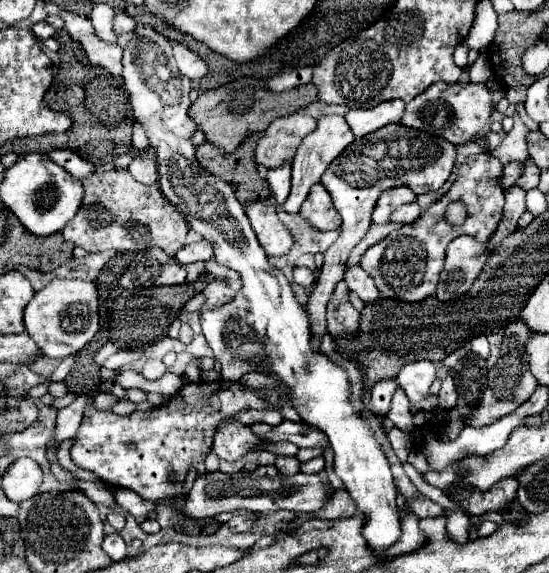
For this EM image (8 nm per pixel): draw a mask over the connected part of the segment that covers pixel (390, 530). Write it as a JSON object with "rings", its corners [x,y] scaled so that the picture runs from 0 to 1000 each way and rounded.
{"rings":[[[251,42],[240,70],[226,80],[222,115],[226,119],[222,119],[219,133],[226,140],[230,161],[237,164],[240,206],[244,206],[244,213],[255,213],[262,220],[266,237],[273,244],[273,255],[288,269],[284,283],[288,283],[291,335],[299,339],[299,346],[310,356],[317,356],[339,377],[342,394],[390,429],[393,457],[430,471],[441,485],[441,503],[423,520],[423,527],[415,527],[401,538],[390,538],[390,541],[372,541],[364,548],[368,583],[375,586],[375,593],[390,614],[390,625],[404,639],[404,646],[401,646],[404,663],[434,667],[452,649],[492,649],[521,670],[521,677],[528,684],[528,702],[532,702],[536,716],[546,723],[550,736],[587,750],[597,761],[601,778],[608,785],[608,820],[623,834],[623,841],[630,845],[630,855],[638,859],[638,866],[648,876],[648,883],[656,887],[656,894],[667,897],[663,939],[670,942],[670,953],[685,967],[699,963],[707,953],[714,953],[729,939],[729,897],[721,890],[721,845],[718,845],[718,834],[710,824],[707,799],[696,789],[696,778],[689,775],[689,768],[685,768],[674,740],[659,726],[659,719],[638,705],[641,674],[638,674],[634,653],[612,632],[605,632],[590,614],[583,614],[583,607],[572,607],[561,548],[557,548],[554,534],[539,524],[525,485],[514,478],[510,468],[495,464],[485,440],[477,440],[477,429],[470,426],[470,415],[463,412],[463,401],[455,394],[448,370],[444,370],[441,356],[430,349],[426,328],[415,318],[379,304],[379,297],[372,297],[361,286],[357,269],[353,269],[353,251],[346,244],[353,237],[353,230],[361,227],[361,220],[342,202],[342,185],[346,185],[342,164],[350,157],[350,143],[324,126],[317,101],[313,101],[310,73],[291,56],[284,56],[277,45],[266,45],[266,42]]]}

